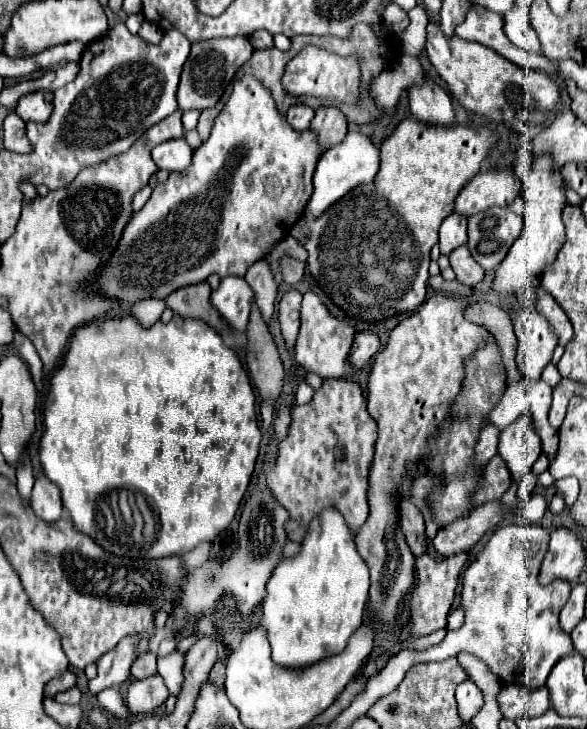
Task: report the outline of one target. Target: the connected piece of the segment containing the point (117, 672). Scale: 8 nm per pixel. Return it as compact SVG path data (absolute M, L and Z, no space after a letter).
M126 636L114 650L98 660L98 674L88 684L90 694L98 694L104 688L118 688L130 678L130 666L136 660L136 644L140 644L140 636Z

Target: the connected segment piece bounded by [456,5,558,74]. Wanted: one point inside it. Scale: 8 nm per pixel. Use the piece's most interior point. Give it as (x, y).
(481, 25)

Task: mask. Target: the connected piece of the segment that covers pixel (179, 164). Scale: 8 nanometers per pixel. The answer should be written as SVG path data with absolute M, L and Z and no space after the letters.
M184 138L166 140L164 144L158 144L152 150L152 158L158 166L158 170L186 170L192 164L192 148Z

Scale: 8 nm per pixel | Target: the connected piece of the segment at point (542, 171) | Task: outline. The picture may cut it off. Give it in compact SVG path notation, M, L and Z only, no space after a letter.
M542 154L540 158L534 156L532 168L528 176L522 180L522 198L524 198L524 230L520 238L512 244L510 252L494 272L492 290L502 296L522 296L526 292L526 286L538 284L540 276L544 274L544 268L552 264L556 252L564 246L564 222L562 222L562 208L566 204L564 192L562 192L562 178L558 172L552 174L554 162L548 154Z

